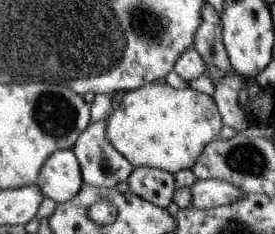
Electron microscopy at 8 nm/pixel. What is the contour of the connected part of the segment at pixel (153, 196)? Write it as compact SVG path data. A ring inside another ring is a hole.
M135 167L126 178L128 191L149 204L167 208L174 193L174 176L153 167Z

